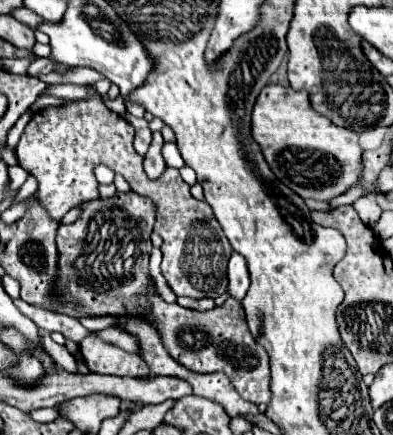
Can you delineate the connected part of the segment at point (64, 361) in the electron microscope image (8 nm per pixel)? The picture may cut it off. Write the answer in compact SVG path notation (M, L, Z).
M40 333L40 335L42 335L40 341L42 341L44 349L50 353L50 357L52 357L62 369L66 369L66 371L78 371L78 369L76 369L76 359L74 359L74 355L70 355L70 351L68 351L64 345L54 343L54 341L50 339L50 333Z

